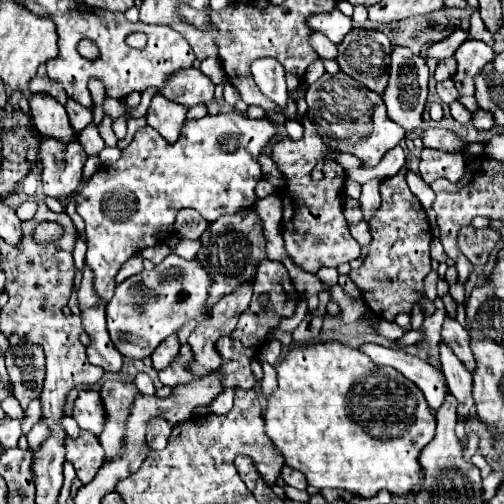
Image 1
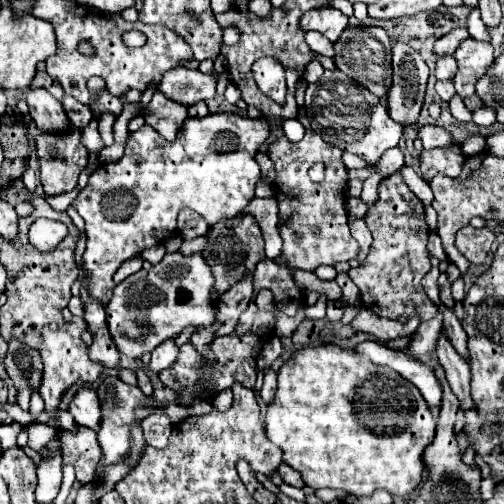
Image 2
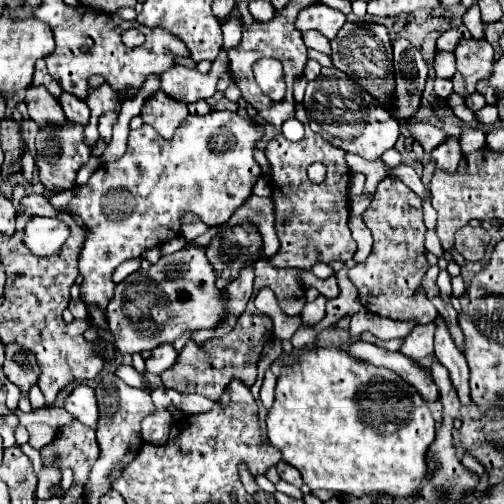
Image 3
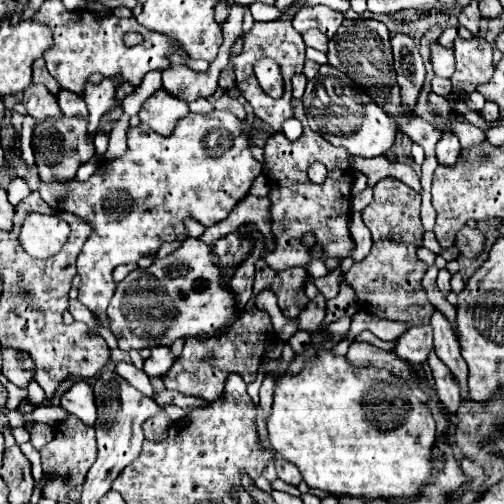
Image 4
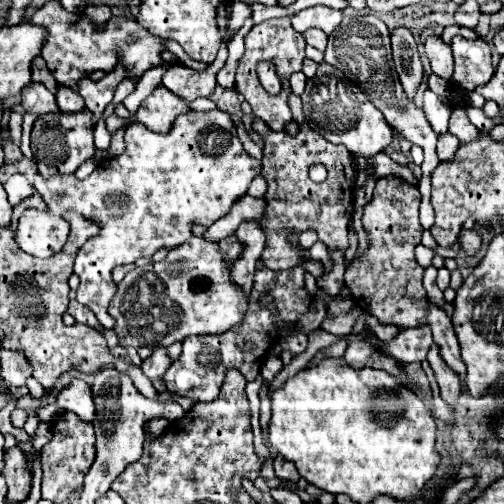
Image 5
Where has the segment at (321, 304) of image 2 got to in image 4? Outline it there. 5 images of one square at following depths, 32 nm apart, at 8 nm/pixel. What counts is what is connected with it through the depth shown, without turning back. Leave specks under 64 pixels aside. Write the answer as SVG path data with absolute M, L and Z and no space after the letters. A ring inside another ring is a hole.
M322 294L310 301L298 316L299 329L316 331L326 316L326 299Z

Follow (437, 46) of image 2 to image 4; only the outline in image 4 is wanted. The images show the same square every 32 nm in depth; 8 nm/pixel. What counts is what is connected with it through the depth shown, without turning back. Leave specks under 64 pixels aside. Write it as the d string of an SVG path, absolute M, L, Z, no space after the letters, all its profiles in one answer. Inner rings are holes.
M456 26L456 28L446 28L444 32L442 32L442 36L438 38L438 44L440 46L444 46L444 48L452 48L454 46L454 40L456 38L472 38L472 34L464 28L464 26Z

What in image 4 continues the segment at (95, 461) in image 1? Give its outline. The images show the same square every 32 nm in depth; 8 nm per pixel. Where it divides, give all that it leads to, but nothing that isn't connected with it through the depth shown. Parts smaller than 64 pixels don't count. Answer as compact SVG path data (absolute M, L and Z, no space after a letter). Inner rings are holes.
M70 416L68 422L60 424L56 428L56 436L50 444L46 444L42 450L42 466L46 472L56 472L56 480L52 480L52 484L48 484L48 492L44 492L46 498L58 500L62 502L68 492L80 484L84 484L86 474L90 470L90 466L96 460L98 448L96 448L96 436L94 436L94 428L82 424L80 420L76 420L76 416ZM64 474L70 474L70 482L64 482Z

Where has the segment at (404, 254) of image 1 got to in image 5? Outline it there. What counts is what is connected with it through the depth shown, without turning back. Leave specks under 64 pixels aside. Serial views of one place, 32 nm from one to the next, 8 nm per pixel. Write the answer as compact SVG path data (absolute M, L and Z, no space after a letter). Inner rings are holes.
M394 176L378 178L374 198L366 204L362 216L364 228L370 236L370 248L362 258L352 260L344 274L344 284L352 290L354 302L360 310L376 316L380 322L398 324L400 328L426 324L428 312L428 298L422 286L424 268L414 258L414 248L422 238L418 208L420 192L414 186Z

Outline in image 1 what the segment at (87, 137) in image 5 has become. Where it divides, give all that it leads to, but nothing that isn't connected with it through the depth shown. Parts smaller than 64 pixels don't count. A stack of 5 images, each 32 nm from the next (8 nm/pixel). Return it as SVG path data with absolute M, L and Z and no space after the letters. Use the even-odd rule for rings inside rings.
M44 140L40 148L42 158L42 182L44 194L56 200L66 200L80 184L82 168L86 162L86 152L80 142L60 144L58 140Z

